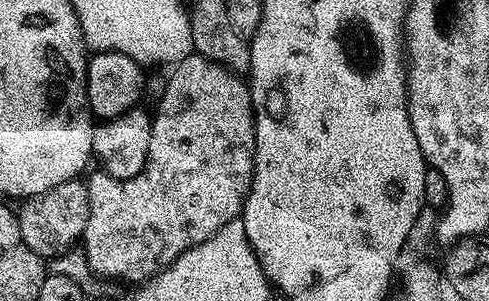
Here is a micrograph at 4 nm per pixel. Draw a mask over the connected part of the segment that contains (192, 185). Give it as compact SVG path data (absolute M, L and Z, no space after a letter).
M196 53L189 55L181 63L172 68L169 80L165 83L165 92L157 103L157 111L152 112L153 128L151 129L151 149L147 149L147 161L138 175L118 177L109 175L100 169L87 179L89 190L89 219L83 236L83 252L90 263L92 272L99 277L105 275L118 275L121 279L137 279L144 281L151 275L157 275L165 267L169 267L183 254L188 247L199 245L207 241L223 225L238 218L245 210L245 199L253 184L253 158L255 157L255 121L253 120L253 99L249 95L249 84L240 74L234 73L222 63L216 63L205 55Z

